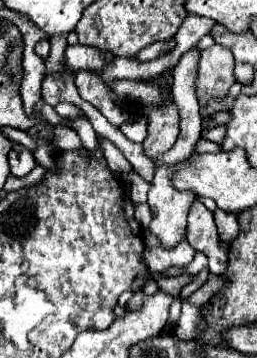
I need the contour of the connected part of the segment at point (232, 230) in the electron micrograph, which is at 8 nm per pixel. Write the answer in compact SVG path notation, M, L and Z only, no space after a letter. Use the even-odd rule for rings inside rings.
M217 210L215 212L215 224L219 230L219 238L221 240L235 240L239 236L239 222L237 222L237 214L231 212L223 212Z

